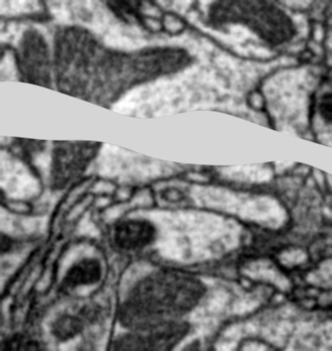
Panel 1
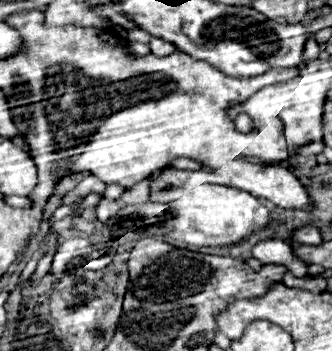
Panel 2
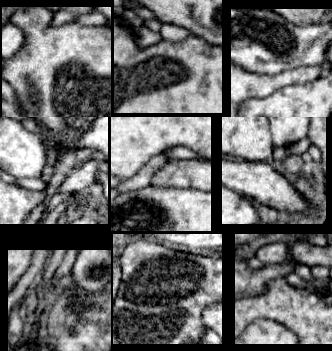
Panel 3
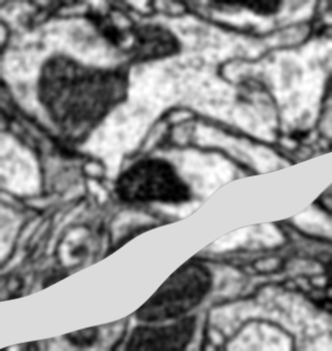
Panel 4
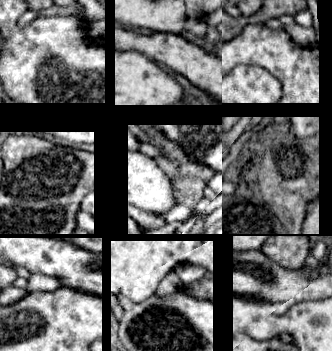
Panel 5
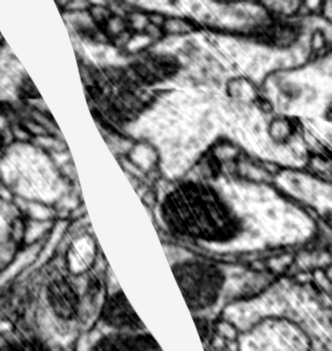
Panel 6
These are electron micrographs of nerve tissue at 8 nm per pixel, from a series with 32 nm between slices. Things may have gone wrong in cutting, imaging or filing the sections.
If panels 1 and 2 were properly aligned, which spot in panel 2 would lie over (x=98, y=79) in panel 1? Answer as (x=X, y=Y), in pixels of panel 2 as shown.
(x=86, y=107)

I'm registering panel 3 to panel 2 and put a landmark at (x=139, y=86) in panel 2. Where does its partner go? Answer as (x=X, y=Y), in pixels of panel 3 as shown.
(x=151, y=72)

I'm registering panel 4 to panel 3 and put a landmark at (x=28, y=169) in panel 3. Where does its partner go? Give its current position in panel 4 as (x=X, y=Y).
(x=24, y=186)

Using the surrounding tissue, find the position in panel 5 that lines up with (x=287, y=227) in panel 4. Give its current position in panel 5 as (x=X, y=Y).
(x=177, y=77)

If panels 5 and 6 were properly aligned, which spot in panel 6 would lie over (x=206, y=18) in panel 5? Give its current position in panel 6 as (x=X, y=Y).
(x=329, y=154)

